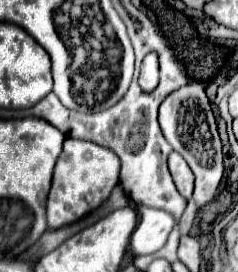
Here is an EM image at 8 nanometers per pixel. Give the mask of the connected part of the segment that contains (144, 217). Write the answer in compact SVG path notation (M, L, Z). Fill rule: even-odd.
M137 206L139 212L139 226L135 226L129 238L129 250L133 256L153 254L163 248L167 236L173 228L173 216L165 210Z

